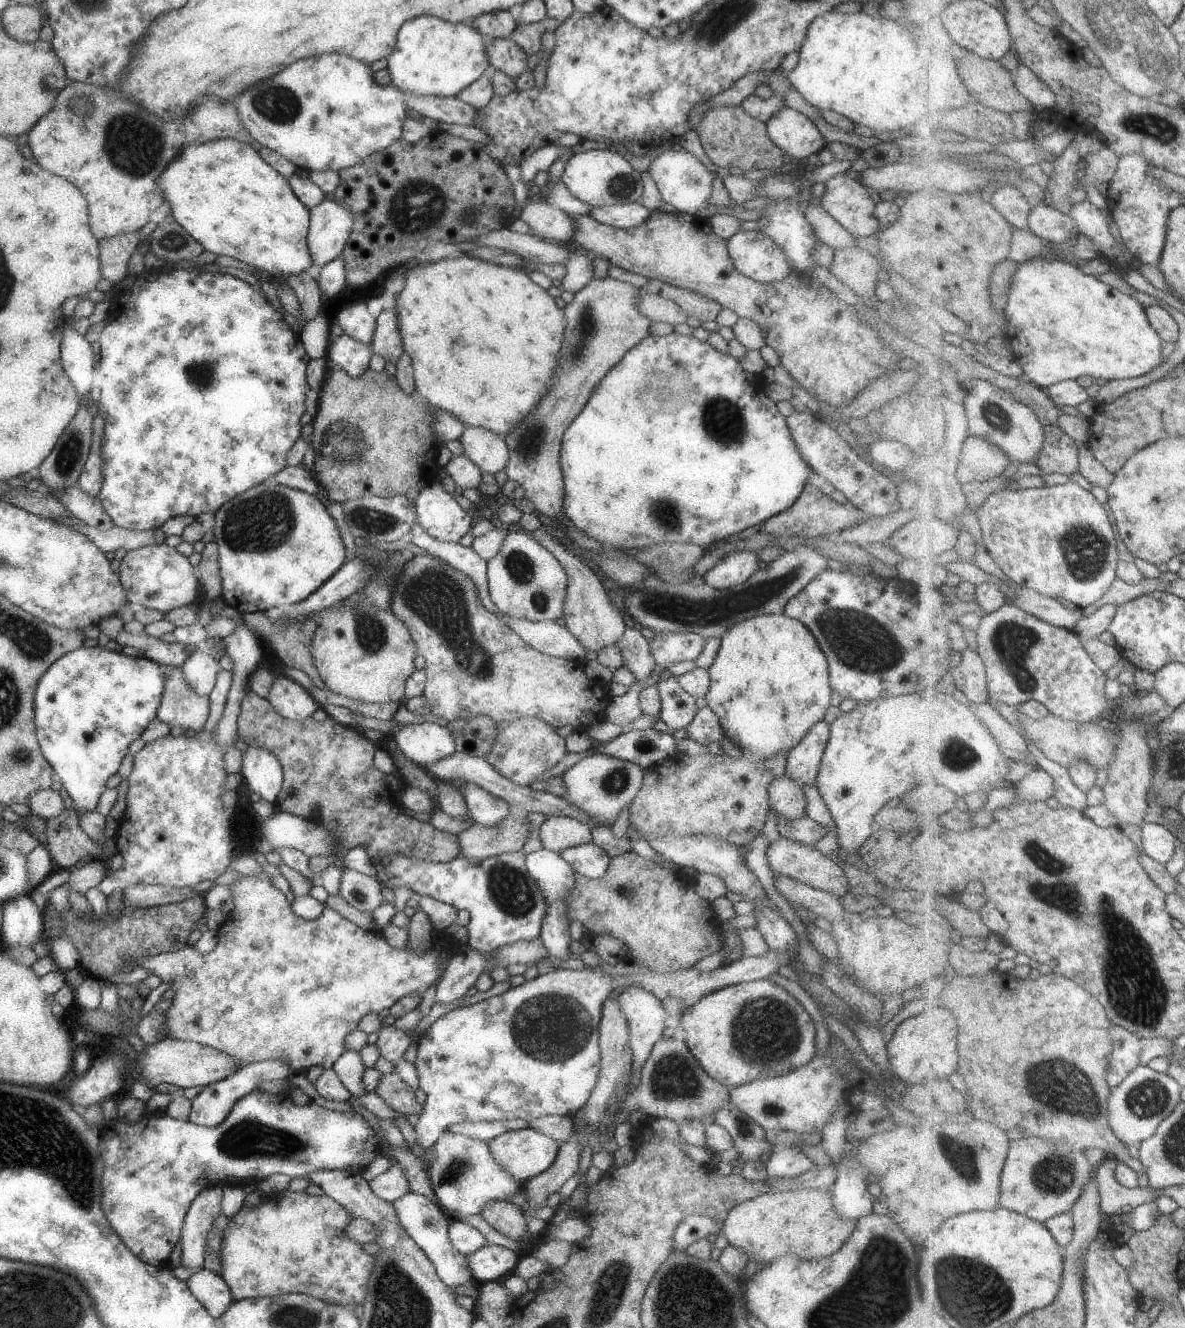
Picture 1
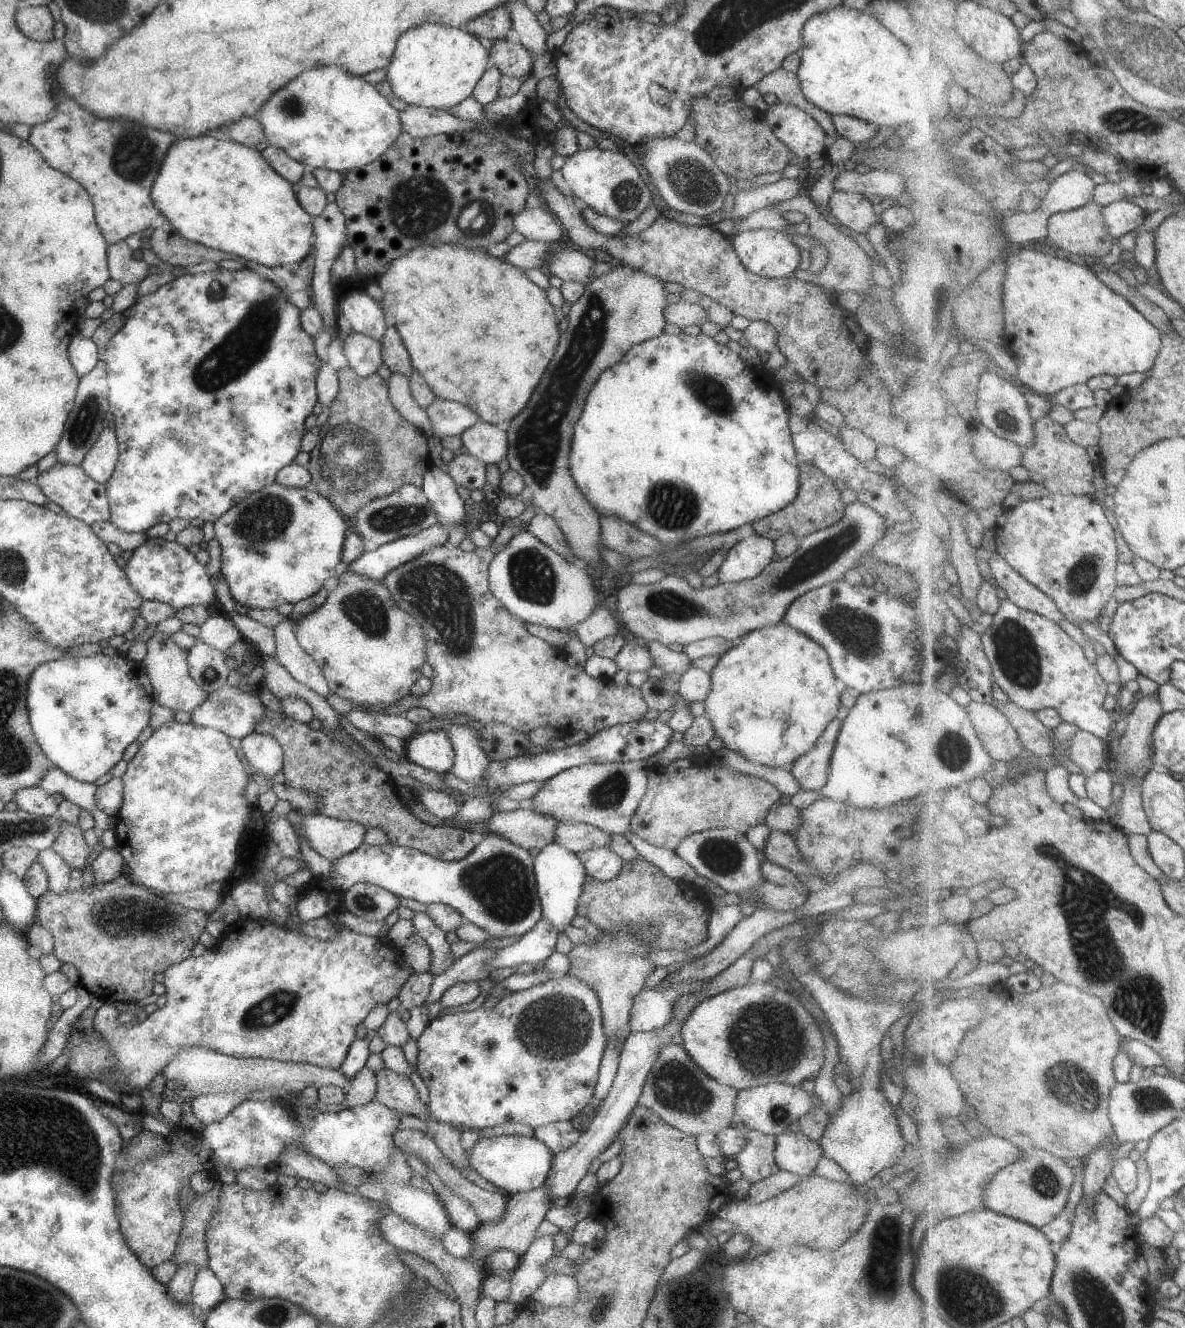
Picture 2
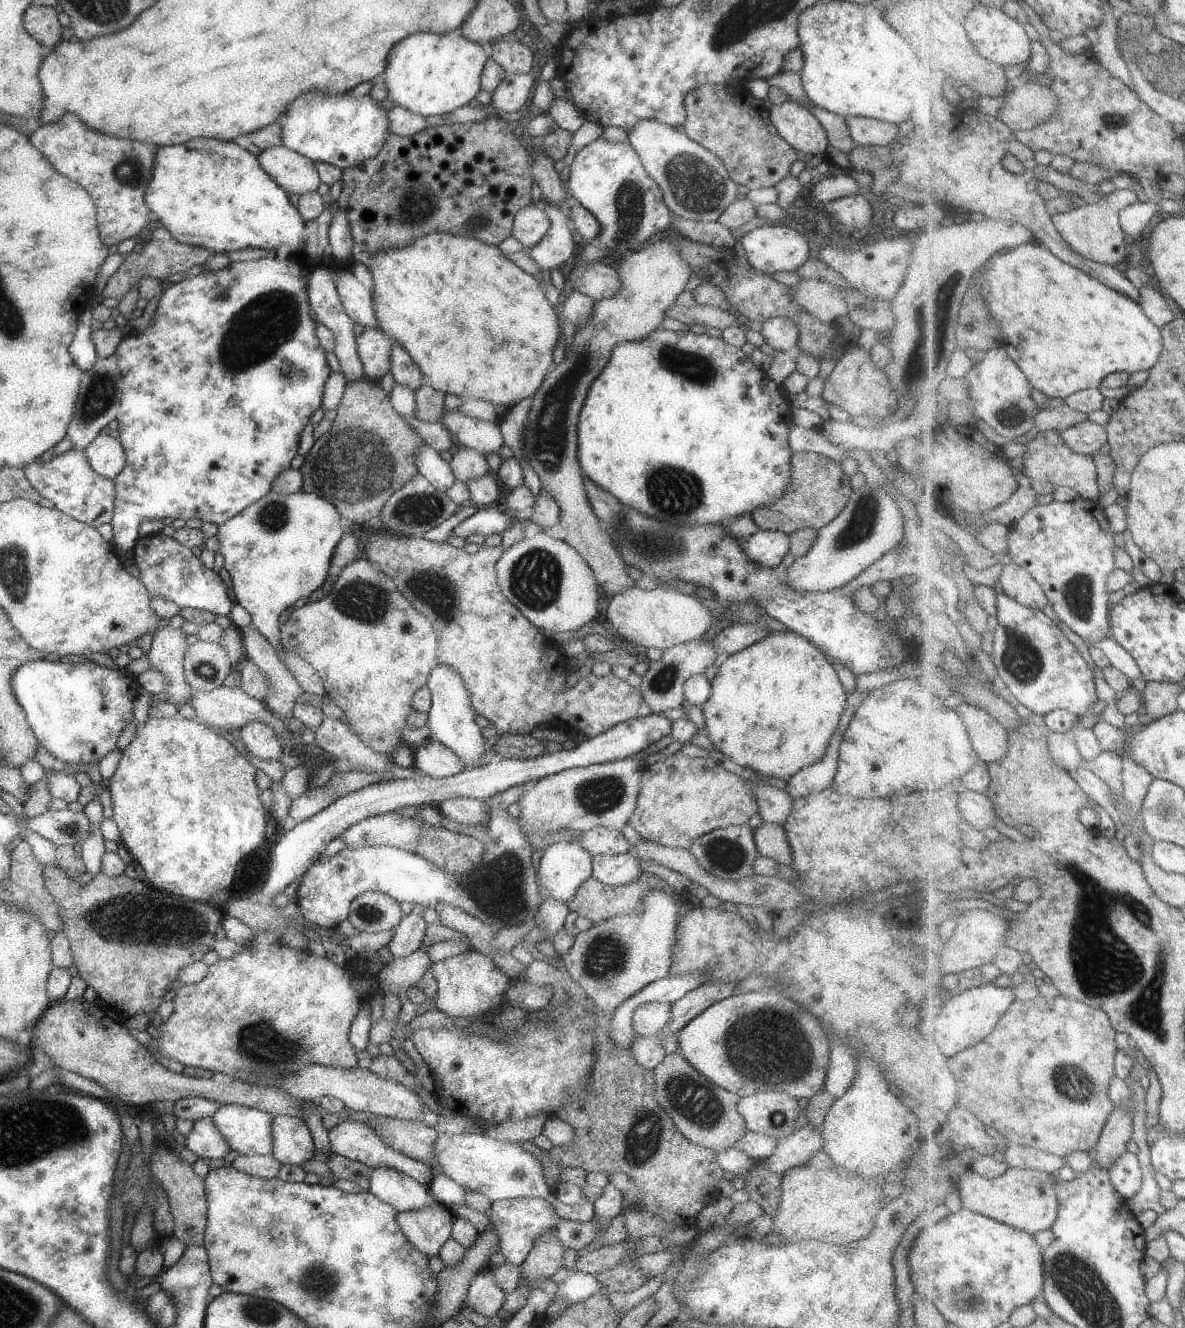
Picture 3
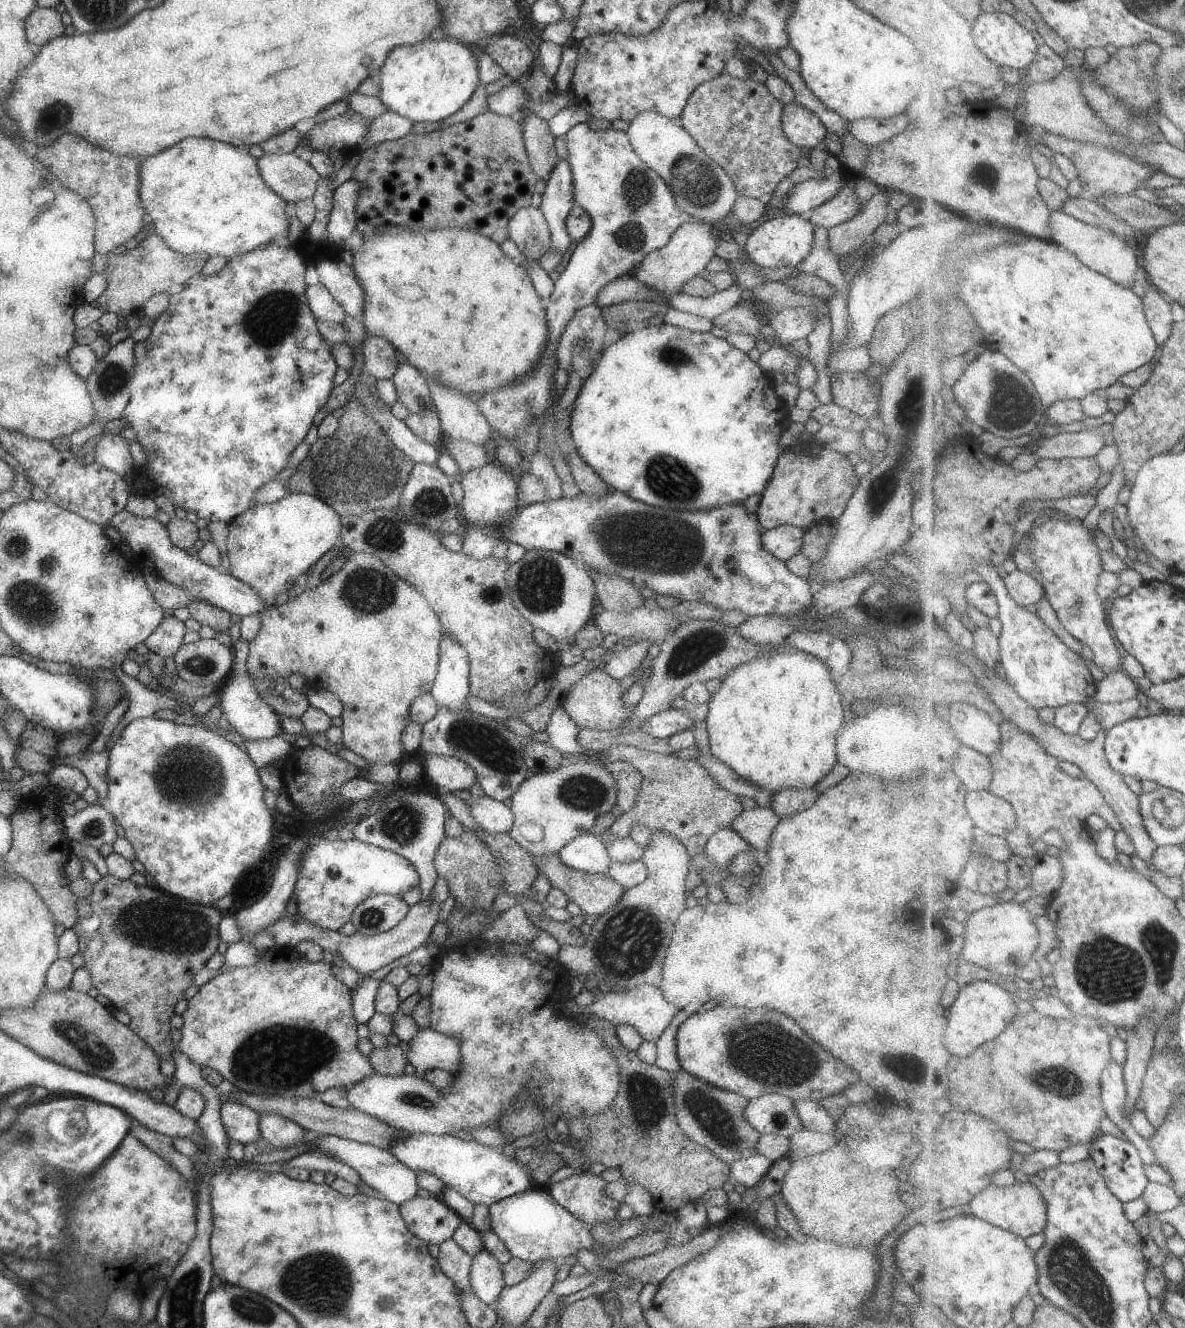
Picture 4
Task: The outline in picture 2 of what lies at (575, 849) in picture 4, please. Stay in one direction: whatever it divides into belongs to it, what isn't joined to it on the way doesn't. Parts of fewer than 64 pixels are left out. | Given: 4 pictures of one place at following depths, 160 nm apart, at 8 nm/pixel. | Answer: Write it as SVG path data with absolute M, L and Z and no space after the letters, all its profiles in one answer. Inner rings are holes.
M557 843L546 844L532 860L532 871L536 882L536 893L539 899L541 917L545 917L557 932L571 922L576 914L578 896L585 877L585 867L577 858L577 854L560 847Z

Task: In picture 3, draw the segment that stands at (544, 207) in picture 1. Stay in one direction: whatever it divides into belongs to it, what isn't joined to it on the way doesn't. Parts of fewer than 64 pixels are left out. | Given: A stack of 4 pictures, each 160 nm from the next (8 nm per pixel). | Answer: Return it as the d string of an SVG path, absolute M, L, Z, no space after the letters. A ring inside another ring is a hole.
M529 204L515 213L510 236L522 244L523 248L530 249L550 227L551 220L546 217L544 210Z

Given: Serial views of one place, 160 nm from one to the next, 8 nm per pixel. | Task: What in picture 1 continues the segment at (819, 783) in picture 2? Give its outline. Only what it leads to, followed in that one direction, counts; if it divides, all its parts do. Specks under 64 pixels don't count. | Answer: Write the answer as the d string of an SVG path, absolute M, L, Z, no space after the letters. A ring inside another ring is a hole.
M821 719L812 724L807 734L788 752L784 772L800 787L814 784L828 738L829 725Z

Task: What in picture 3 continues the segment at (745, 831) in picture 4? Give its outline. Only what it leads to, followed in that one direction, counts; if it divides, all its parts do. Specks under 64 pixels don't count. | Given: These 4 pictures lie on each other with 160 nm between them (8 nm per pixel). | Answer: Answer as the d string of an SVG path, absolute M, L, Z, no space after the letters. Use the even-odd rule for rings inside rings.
M761 823L752 830L759 855L773 859L782 871L787 871L791 862L791 849L782 825Z

